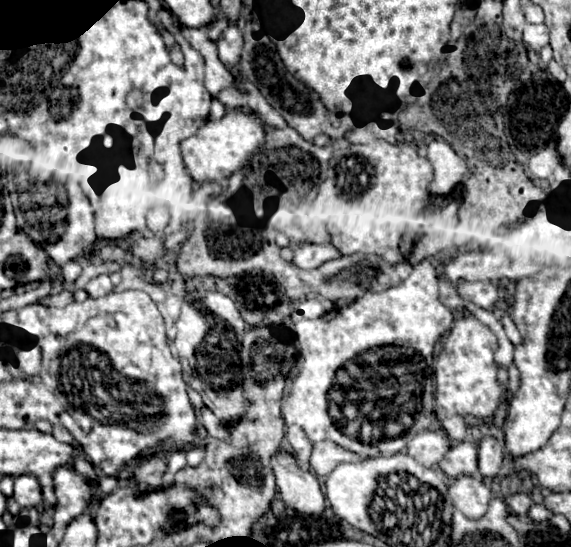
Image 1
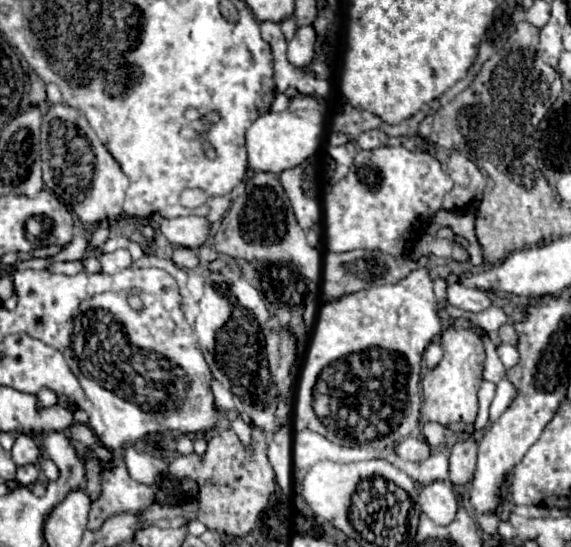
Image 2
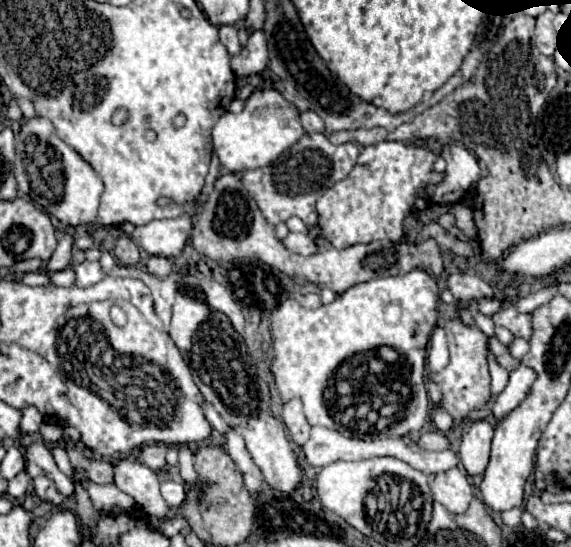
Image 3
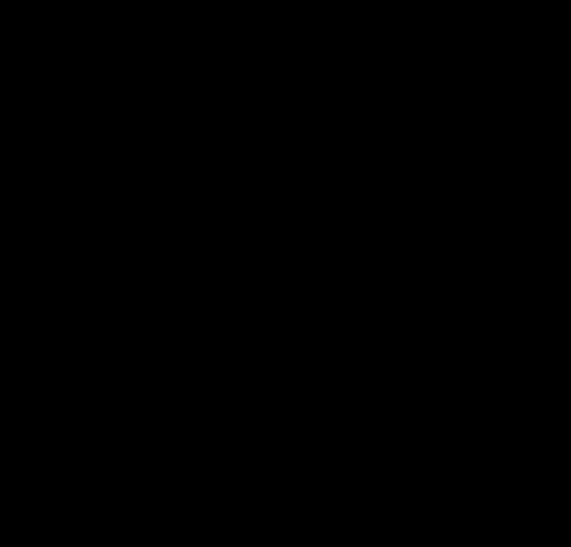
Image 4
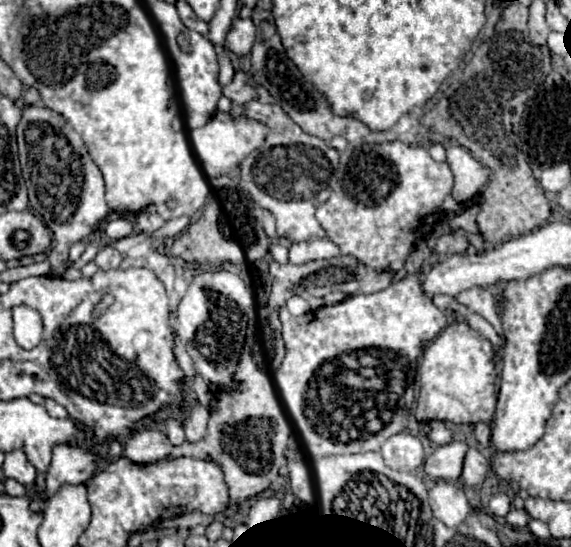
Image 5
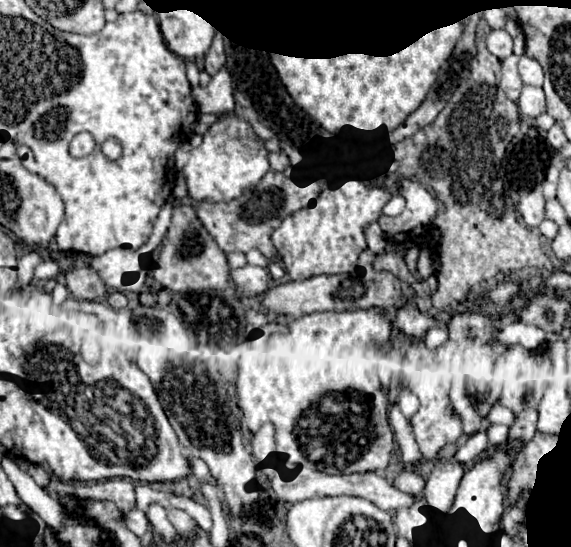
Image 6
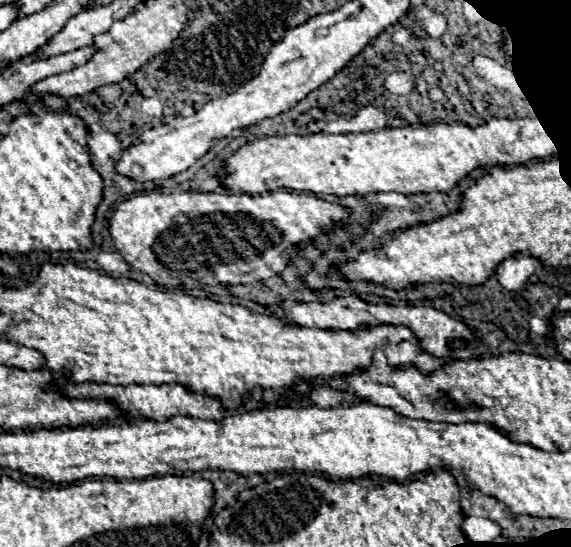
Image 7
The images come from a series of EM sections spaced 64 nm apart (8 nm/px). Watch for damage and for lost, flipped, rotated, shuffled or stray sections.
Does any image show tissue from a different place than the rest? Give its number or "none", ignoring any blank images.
7

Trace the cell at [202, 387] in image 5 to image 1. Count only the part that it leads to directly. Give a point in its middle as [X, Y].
[215, 427]

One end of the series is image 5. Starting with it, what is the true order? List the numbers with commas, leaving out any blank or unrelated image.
5, 1, 2, 3, 6

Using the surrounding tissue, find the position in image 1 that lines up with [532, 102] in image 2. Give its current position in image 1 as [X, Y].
[502, 81]

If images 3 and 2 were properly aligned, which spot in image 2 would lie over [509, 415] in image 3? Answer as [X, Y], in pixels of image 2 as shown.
[497, 426]

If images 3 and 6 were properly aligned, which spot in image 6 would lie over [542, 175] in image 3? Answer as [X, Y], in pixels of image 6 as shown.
[502, 216]

